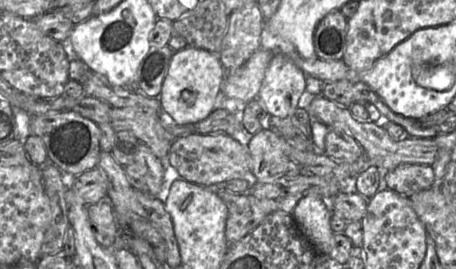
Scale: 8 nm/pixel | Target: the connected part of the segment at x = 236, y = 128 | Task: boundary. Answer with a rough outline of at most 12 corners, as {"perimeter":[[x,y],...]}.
{"perimeter":[[214,108],[196,123],[166,129],[171,142],[190,134],[227,134],[247,146],[241,114]]}

